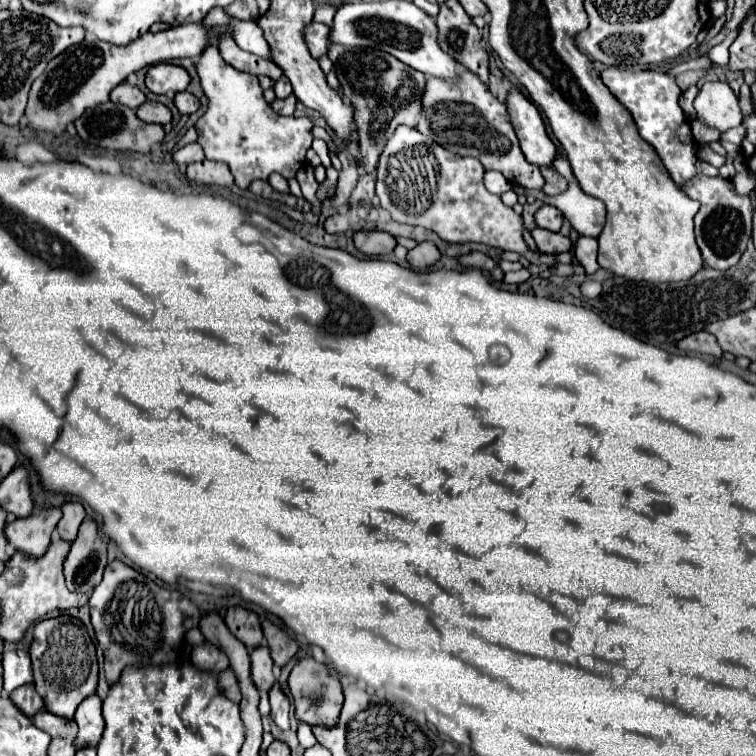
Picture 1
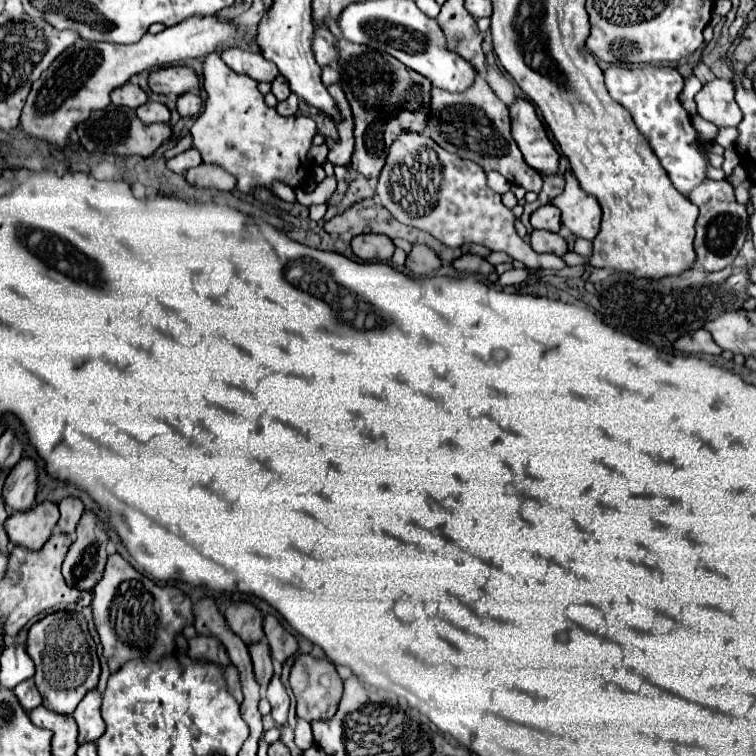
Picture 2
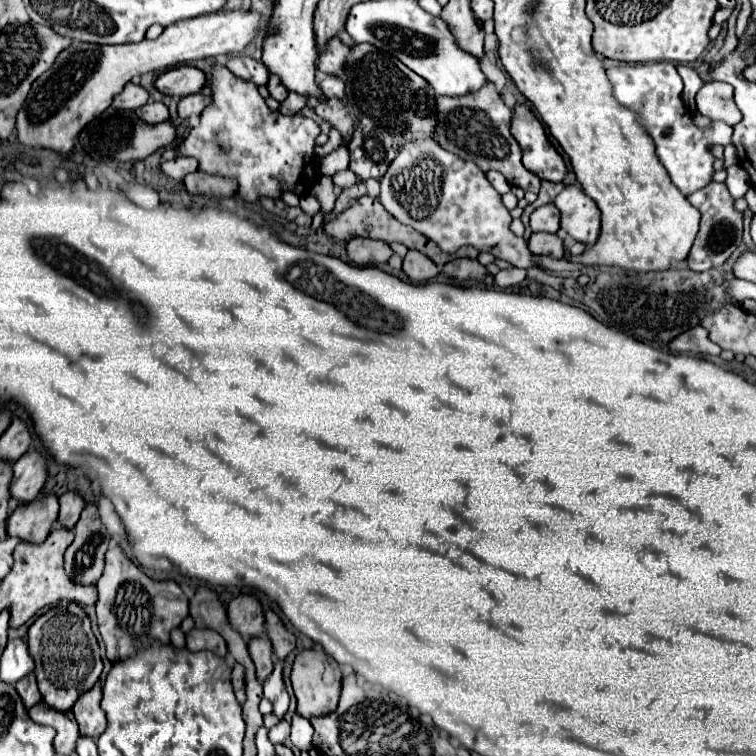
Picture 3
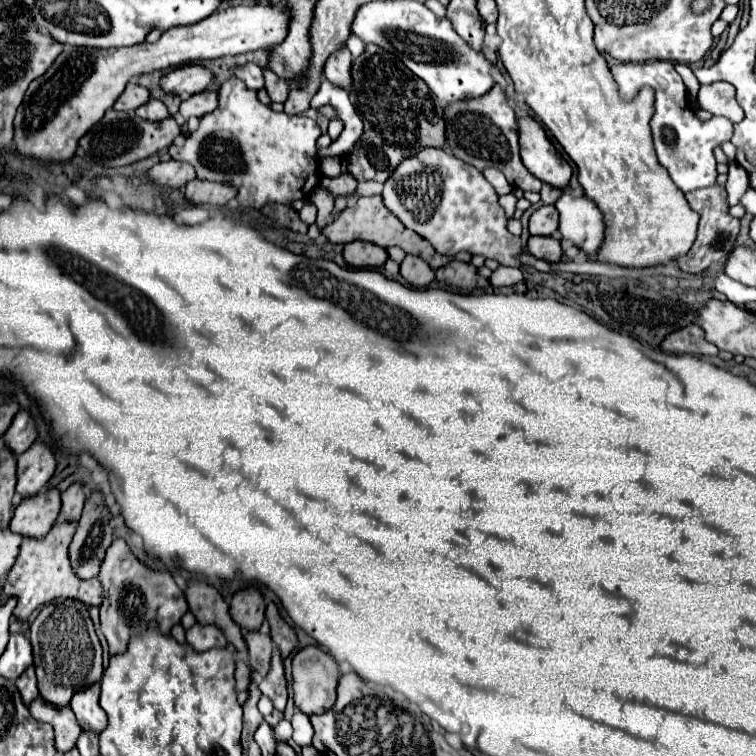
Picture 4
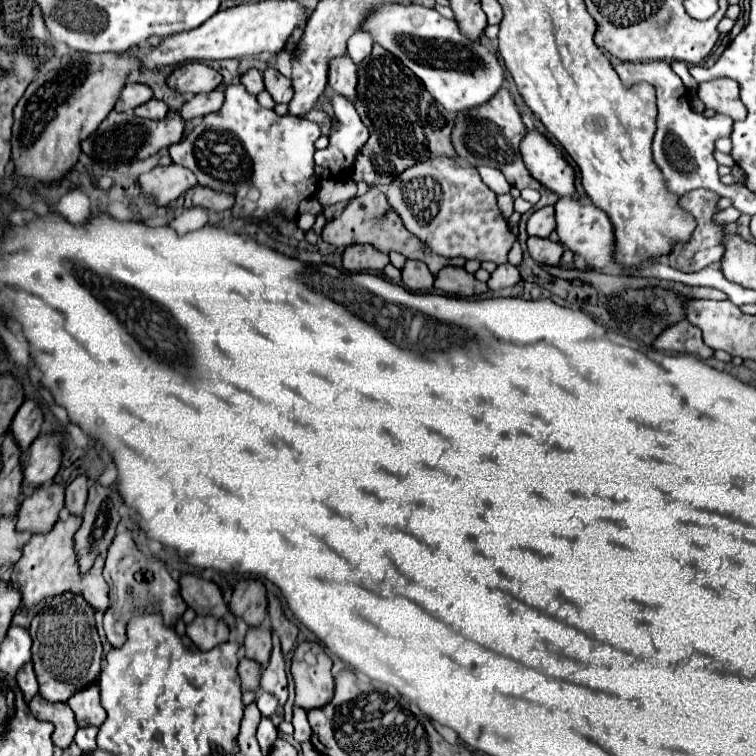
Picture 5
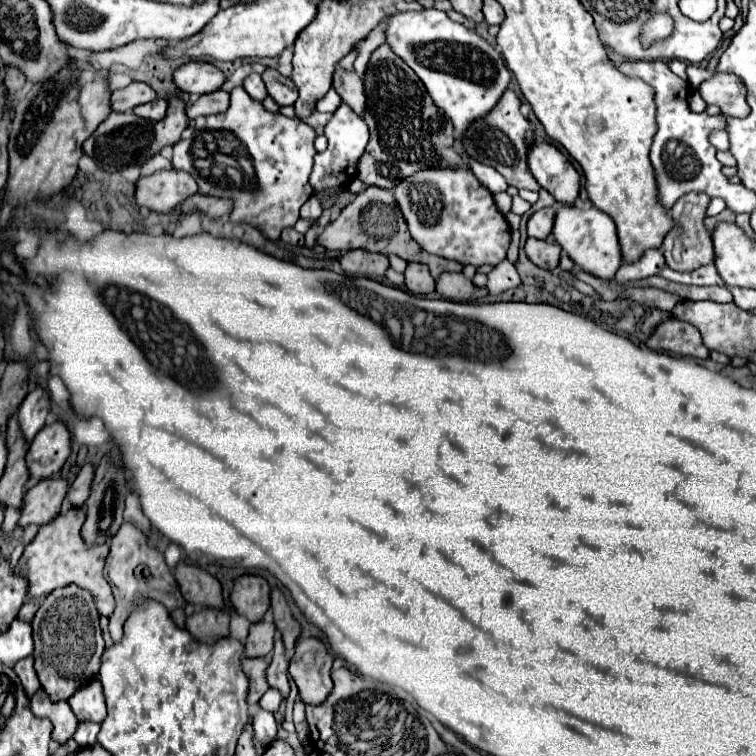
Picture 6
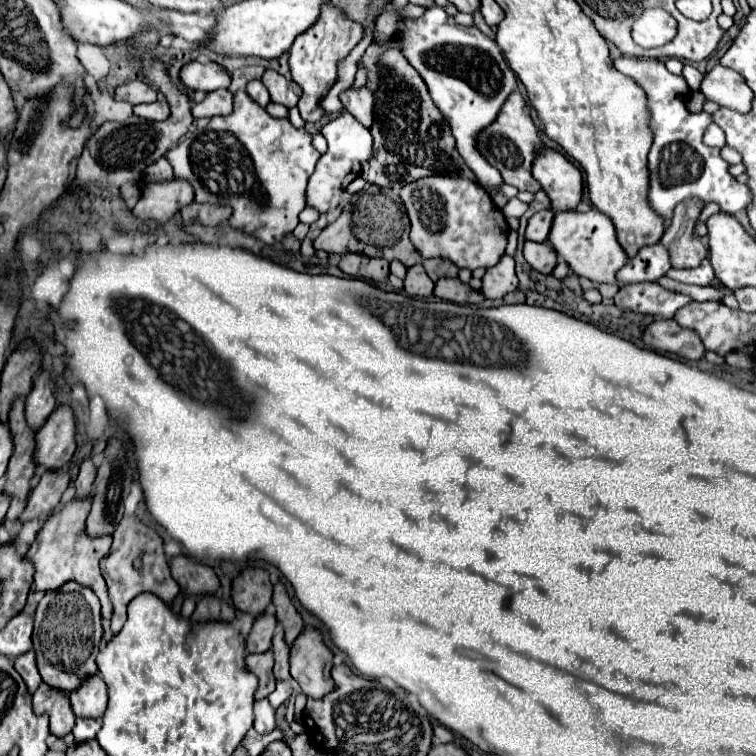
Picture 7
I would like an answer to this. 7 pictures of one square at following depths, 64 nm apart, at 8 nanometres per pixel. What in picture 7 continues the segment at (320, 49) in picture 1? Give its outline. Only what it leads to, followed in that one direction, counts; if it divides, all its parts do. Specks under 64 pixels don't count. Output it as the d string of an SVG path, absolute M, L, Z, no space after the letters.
M362 86L362 88L346 88L344 92L340 92L340 100L344 104L344 110L348 112L356 112L356 118L370 128L372 120L374 120L374 112L372 112L372 92Z

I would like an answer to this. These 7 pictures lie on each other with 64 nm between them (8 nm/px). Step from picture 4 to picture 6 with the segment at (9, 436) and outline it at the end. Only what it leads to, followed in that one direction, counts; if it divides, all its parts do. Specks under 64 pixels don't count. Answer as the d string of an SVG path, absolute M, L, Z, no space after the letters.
M42 388L32 390L24 402L18 408L18 426L24 434L24 440L30 444L34 440L34 436L44 428L46 422L46 414L50 410L50 400L48 400L48 392Z

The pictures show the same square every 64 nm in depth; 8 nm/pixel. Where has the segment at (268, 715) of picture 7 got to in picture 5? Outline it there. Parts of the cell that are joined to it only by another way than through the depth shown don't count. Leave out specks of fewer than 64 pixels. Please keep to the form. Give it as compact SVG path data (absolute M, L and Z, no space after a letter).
M264 716L264 718L260 720L260 724L258 724L258 732L256 732L256 740L258 740L258 744L260 744L260 748L262 748L264 754L270 754L272 744L274 744L276 738L278 738L278 730L276 730L276 726L270 722L270 718Z

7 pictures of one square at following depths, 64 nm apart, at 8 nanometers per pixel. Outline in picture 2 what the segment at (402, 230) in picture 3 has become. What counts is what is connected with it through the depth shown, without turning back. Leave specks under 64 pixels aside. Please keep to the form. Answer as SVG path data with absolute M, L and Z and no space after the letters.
M362 200L362 202L356 202L352 208L348 208L344 214L338 214L338 216L334 216L332 220L328 220L326 224L324 224L324 228L326 228L326 232L328 234L346 234L346 232L350 232L352 236L356 236L356 234L370 234L370 232L374 232L374 234L386 234L386 236L390 236L390 238L404 238L404 240L408 240L408 242L416 242L416 244L428 244L430 248L434 248L436 252L438 252L438 256L442 258L442 262L444 264L448 264L448 262L452 262L452 260L456 260L456 258L460 258L460 256L464 256L464 254L480 254L480 256L490 256L490 252L492 250L488 250L488 248L484 248L484 246L478 246L478 244L466 244L466 246L460 246L460 248L448 248L448 246L444 246L442 242L438 242L432 234L424 234L422 230L418 230L418 228L410 228L410 232L408 232L408 226L404 226L404 224L400 224L400 222L396 222L394 218L392 218L392 214L388 214L386 212L386 208L384 206L378 206L376 208L376 204L374 204L374 200Z

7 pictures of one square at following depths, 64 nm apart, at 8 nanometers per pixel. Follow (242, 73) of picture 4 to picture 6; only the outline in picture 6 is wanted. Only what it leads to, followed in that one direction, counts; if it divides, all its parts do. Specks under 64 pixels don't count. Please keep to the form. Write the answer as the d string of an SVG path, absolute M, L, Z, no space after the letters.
M252 72L246 80L244 80L244 90L252 96L252 98L256 98L256 100L264 100L268 94L266 94L266 86L264 86L264 82L262 82L262 78L260 78L260 74L256 74L256 72Z

